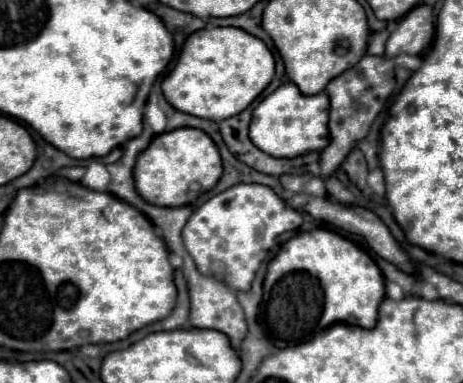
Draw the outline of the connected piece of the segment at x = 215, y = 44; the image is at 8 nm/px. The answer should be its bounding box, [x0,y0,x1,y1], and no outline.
[162,29,274,123]

